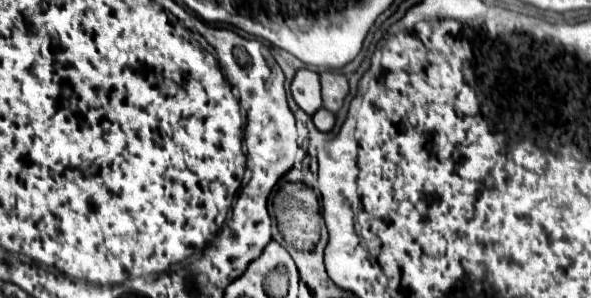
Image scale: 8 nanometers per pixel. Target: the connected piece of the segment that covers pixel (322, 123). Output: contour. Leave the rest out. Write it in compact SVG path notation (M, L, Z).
M321 108L321 110L317 110L317 112L313 114L313 122L315 122L317 130L321 130L321 132L329 132L329 130L333 128L333 124L335 124L335 116L333 116L329 110Z

